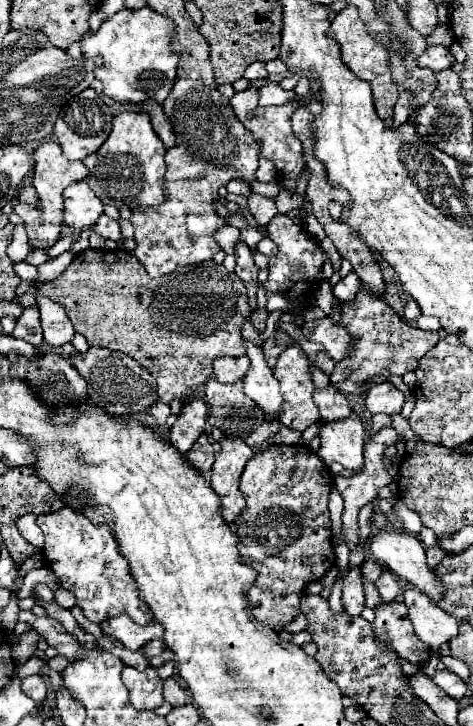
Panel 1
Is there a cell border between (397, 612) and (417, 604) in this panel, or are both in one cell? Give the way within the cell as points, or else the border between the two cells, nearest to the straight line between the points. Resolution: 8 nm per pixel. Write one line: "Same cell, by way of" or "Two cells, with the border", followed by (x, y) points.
Two cells, with the border (404, 603), (408, 607), (408, 616), (412, 621), (414, 632), (431, 650)

